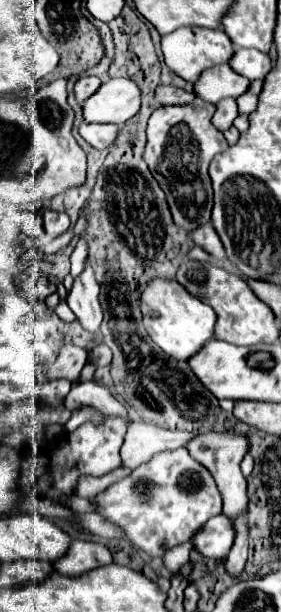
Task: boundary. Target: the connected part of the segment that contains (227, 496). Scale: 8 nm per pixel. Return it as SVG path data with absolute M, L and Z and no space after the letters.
M210 432L210 434L198 434L196 440L190 440L184 448L196 462L200 462L200 464L204 464L204 468L208 468L208 472L212 474L212 478L222 494L222 514L232 520L232 526L236 532L234 546L226 558L226 570L230 576L238 576L244 570L246 550L248 550L248 518L246 518L248 496L246 496L246 480L240 472L240 462L244 458L244 454L248 452L248 440L246 440L246 436L234 434L234 432L224 432L224 434Z

